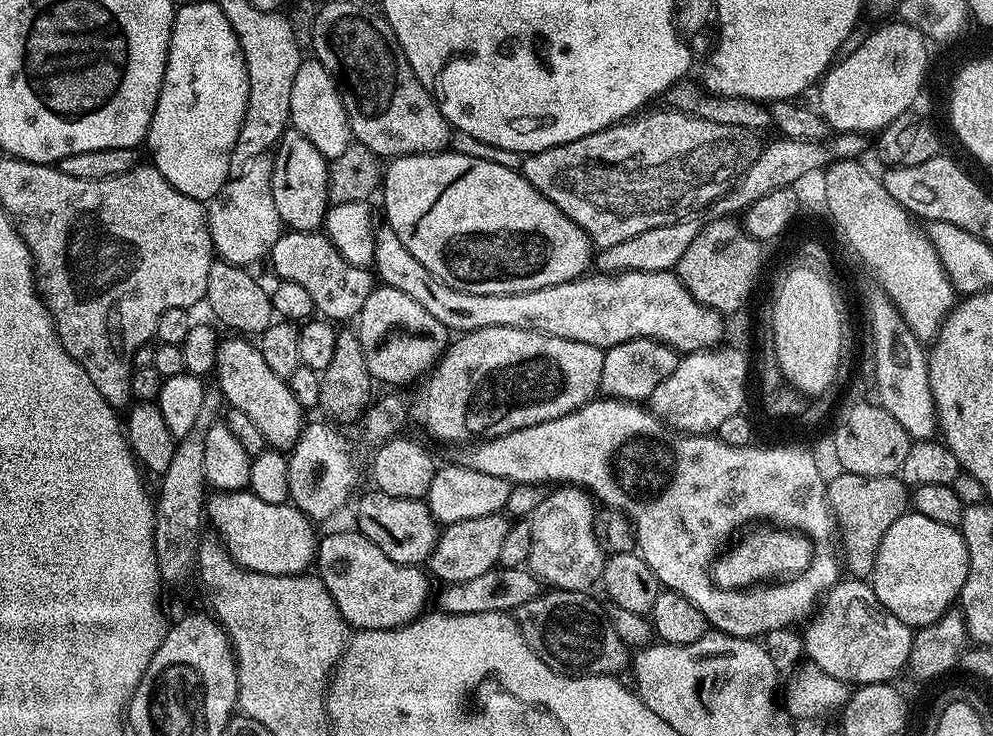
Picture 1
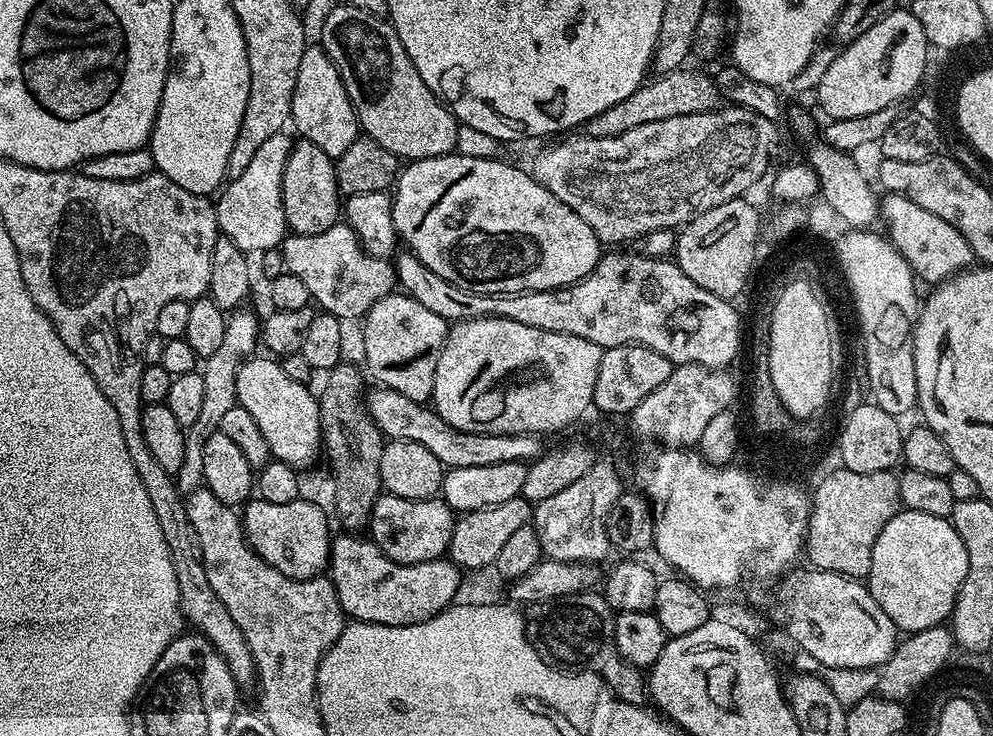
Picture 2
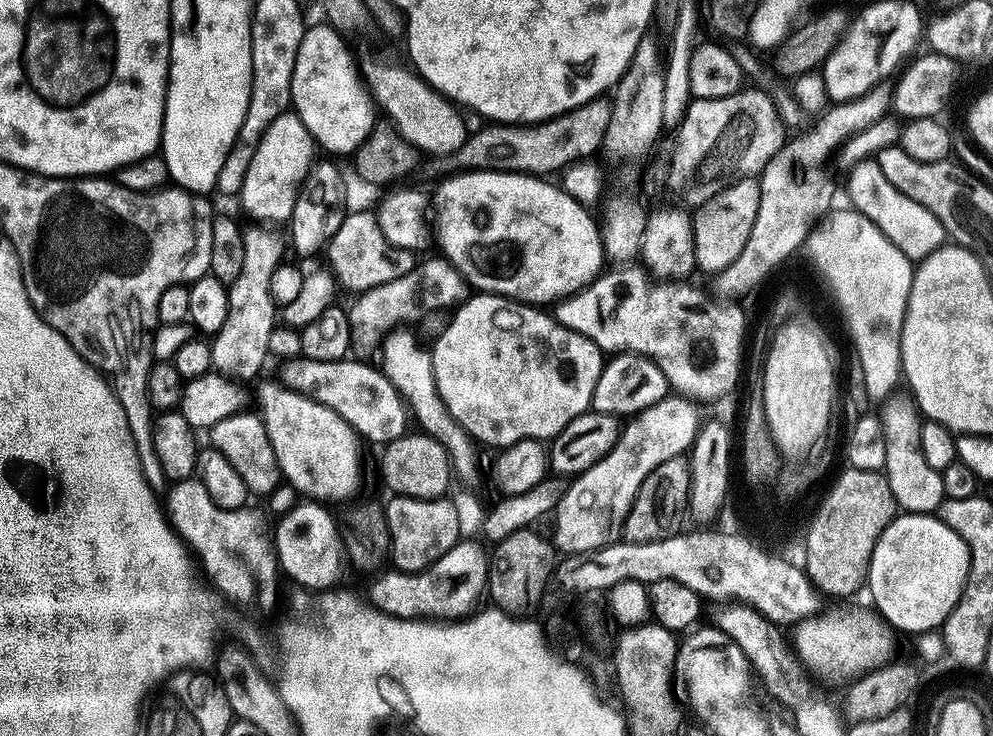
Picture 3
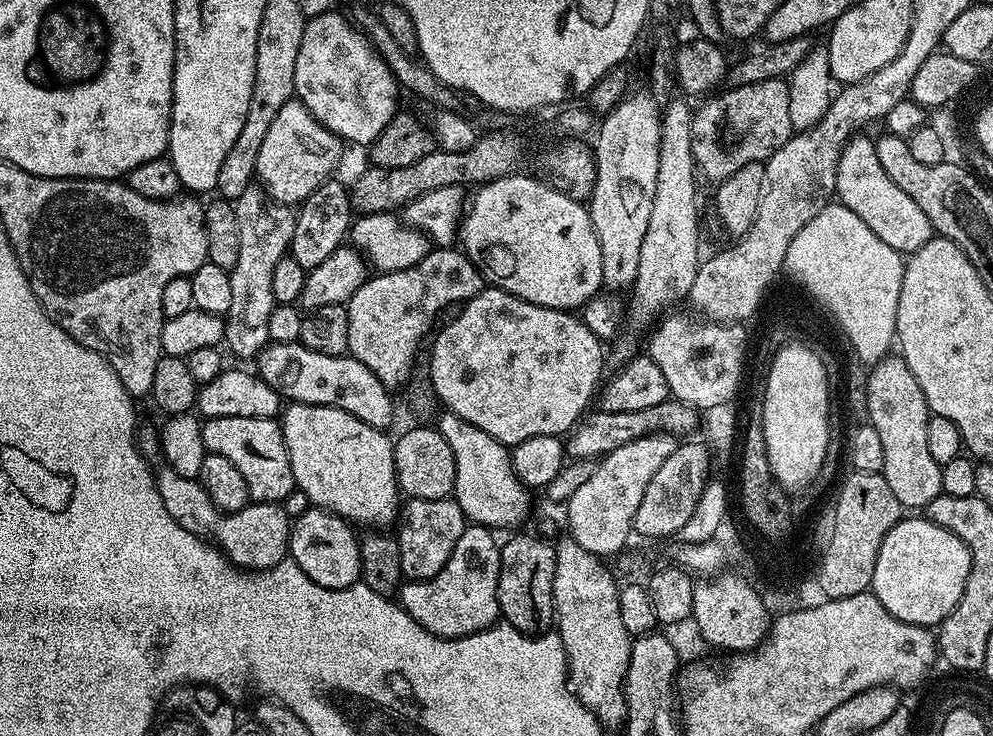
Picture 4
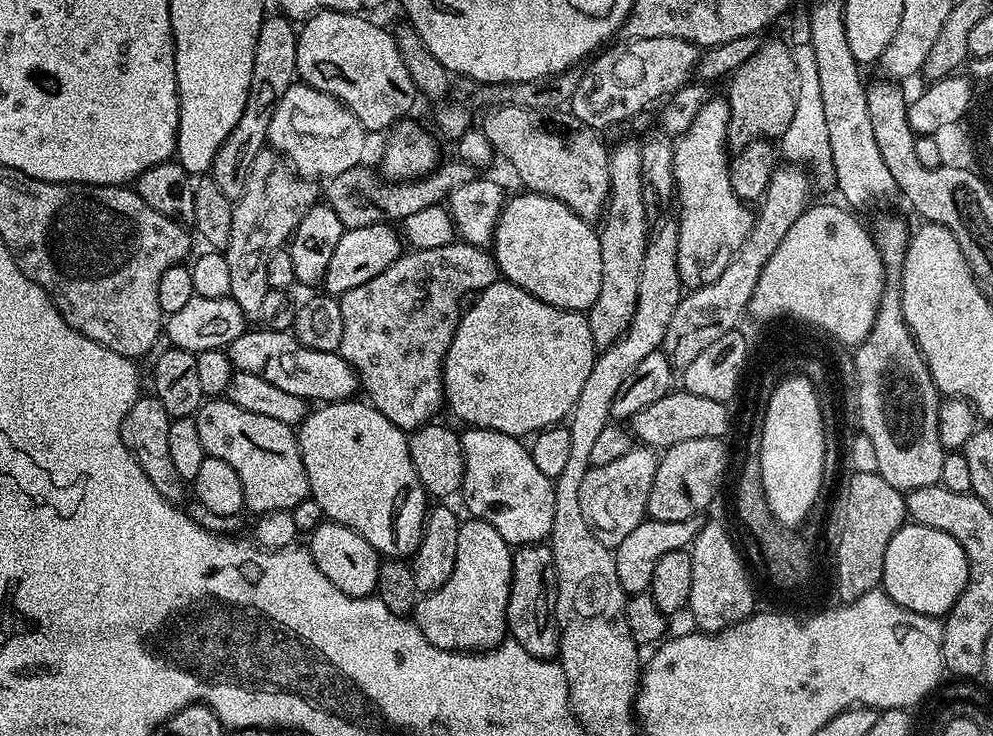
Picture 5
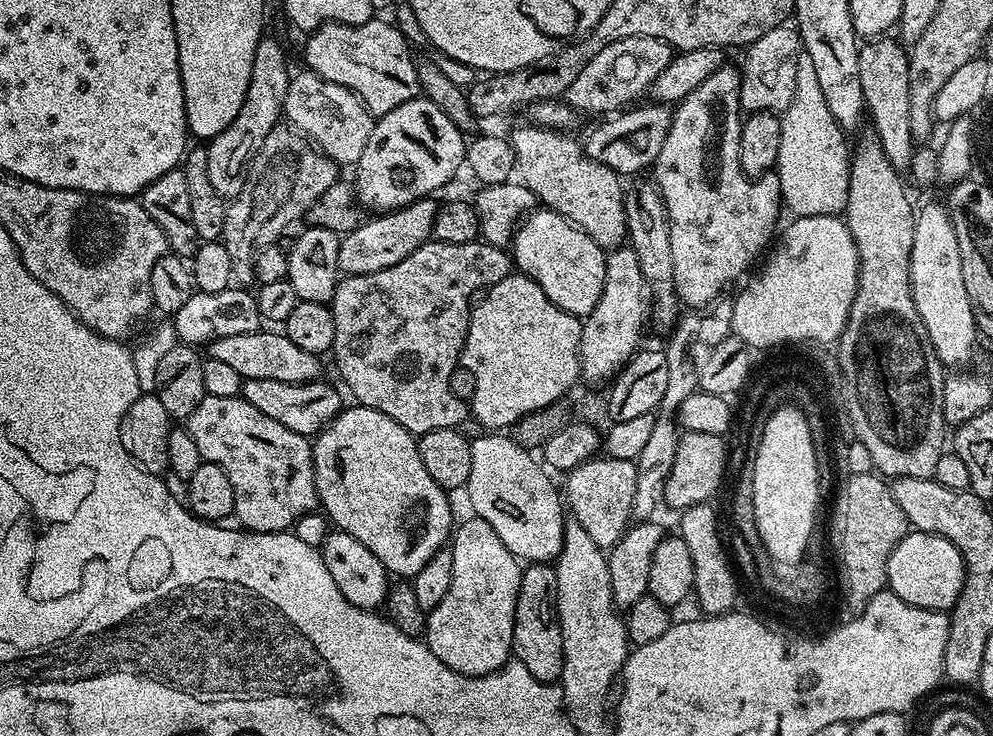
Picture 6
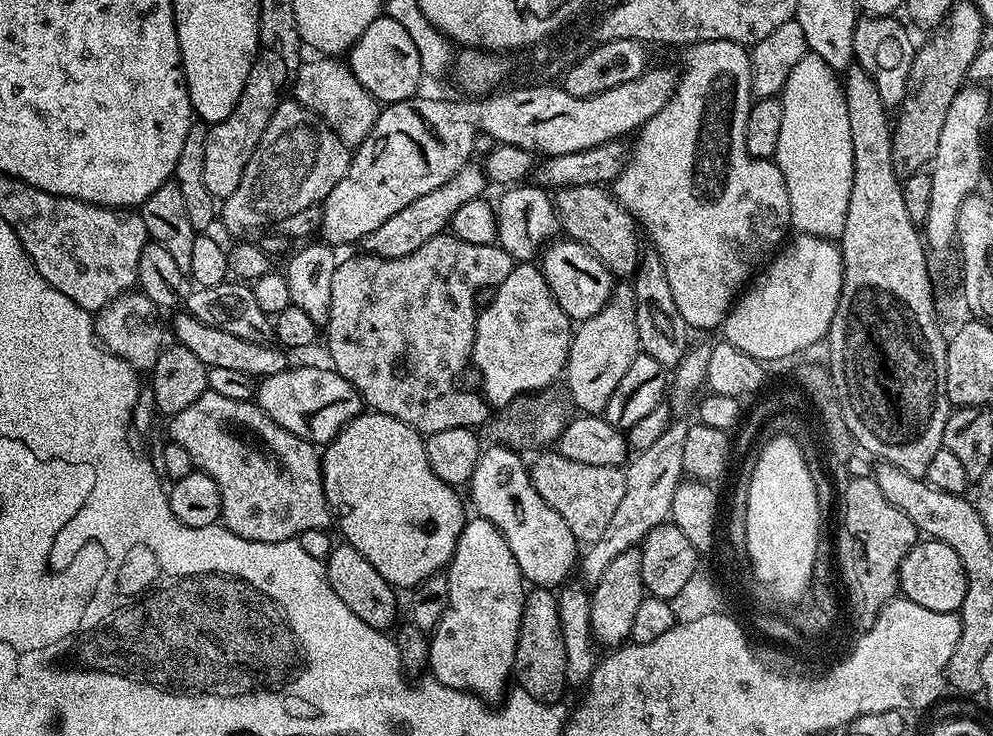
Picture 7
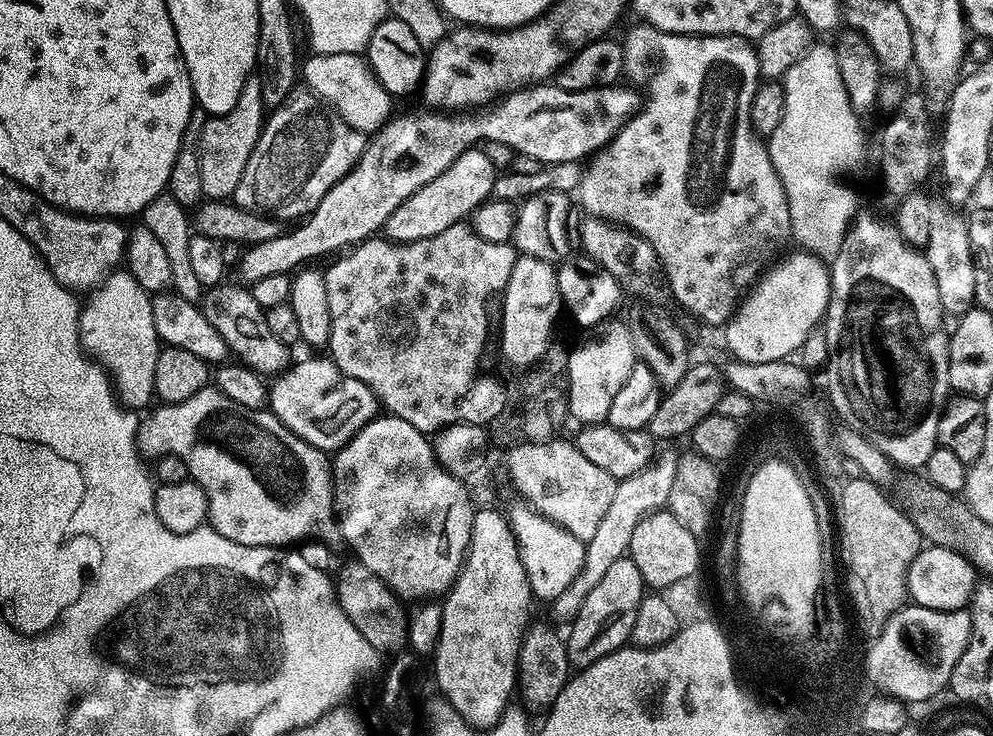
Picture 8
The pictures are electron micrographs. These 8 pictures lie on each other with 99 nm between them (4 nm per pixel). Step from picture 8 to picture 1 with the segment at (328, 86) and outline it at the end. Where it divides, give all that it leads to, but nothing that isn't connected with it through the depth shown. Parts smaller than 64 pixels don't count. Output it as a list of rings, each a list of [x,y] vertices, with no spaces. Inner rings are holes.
[[[267,152],[258,154],[254,162],[246,162],[242,171],[235,173],[222,186],[214,199],[207,205],[208,233],[212,236],[215,255],[227,264],[252,266],[255,260],[269,255],[282,234],[278,206],[274,206],[274,194],[270,190],[272,156]]]

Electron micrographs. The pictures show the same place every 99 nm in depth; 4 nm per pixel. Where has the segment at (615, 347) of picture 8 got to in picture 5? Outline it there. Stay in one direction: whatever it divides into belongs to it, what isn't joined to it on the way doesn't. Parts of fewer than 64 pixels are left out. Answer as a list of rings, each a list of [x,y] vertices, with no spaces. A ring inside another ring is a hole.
[[[635,143],[613,147],[608,157],[608,169],[612,189],[608,191],[608,203],[598,224],[602,290],[598,290],[598,298],[586,312],[590,334],[600,350],[619,340],[634,318],[638,306],[638,278],[642,278],[642,258],[650,234],[639,147]]]

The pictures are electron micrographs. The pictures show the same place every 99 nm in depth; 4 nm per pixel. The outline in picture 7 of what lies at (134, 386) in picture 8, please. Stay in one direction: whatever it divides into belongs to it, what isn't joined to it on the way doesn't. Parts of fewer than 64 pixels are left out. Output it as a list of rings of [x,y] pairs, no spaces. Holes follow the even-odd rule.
[[[133,290],[125,292],[123,296],[118,299],[112,300],[94,316],[94,327],[96,330],[96,338],[108,349],[113,352],[118,358],[122,358],[130,367],[137,370],[151,370],[156,365],[156,360],[161,354],[162,349],[165,347],[164,332],[166,336],[166,328],[160,325],[161,313],[158,311],[156,305],[150,302],[150,298],[146,298],[143,292]]]

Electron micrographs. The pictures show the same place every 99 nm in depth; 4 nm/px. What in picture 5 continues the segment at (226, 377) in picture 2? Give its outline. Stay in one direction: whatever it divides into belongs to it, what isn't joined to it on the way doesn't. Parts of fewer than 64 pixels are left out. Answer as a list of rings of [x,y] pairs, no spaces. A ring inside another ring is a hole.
[[[265,150],[254,158],[246,178],[246,190],[232,209],[230,242],[223,249],[230,265],[230,295],[242,306],[245,317],[259,317],[262,301],[270,291],[267,282],[267,262],[272,252],[283,249],[291,241],[292,233],[318,202],[315,179],[301,174],[281,153]]]

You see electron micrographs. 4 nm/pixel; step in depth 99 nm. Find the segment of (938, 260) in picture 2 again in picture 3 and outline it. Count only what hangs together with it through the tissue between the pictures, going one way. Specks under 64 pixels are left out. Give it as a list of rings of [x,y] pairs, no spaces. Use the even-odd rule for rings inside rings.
[[[876,159],[855,161],[851,168],[852,173],[848,176],[851,207],[866,218],[870,218],[870,222],[874,222],[874,226],[878,226],[878,230],[882,230],[882,234],[886,234],[886,238],[890,238],[890,242],[894,242],[894,246],[898,246],[898,250],[902,250],[902,254],[906,254],[909,260],[924,261],[930,254],[945,247],[946,233],[942,222],[938,222],[938,218],[934,218],[934,214],[930,214],[926,206],[918,206],[914,198],[906,198],[902,190],[890,186],[886,174],[882,174]]]

